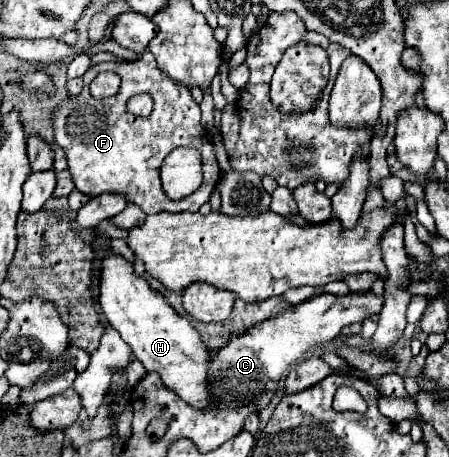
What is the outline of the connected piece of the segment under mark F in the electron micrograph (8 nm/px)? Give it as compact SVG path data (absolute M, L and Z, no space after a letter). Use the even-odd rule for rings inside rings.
M146 51L144 57L138 61L98 63L90 67L84 73L82 93L70 97L68 101L62 101L62 105L52 111L52 127L56 145L66 151L68 169L72 171L78 191L90 197L102 193L122 193L130 199L130 203L142 207L148 215L160 211L198 211L200 205L208 201L220 179L218 161L214 157L210 139L200 123L200 105L192 99L190 89L184 89L184 85L172 81L166 73L158 69L156 59L150 51ZM102 71L118 73L122 77L122 85L116 95L94 99L88 85ZM138 93L148 93L154 99L154 111L146 119L130 115L126 111L128 99ZM176 147L196 147L198 151L202 151L204 165L204 183L198 191L182 201L170 201L160 183L160 165L166 155Z

